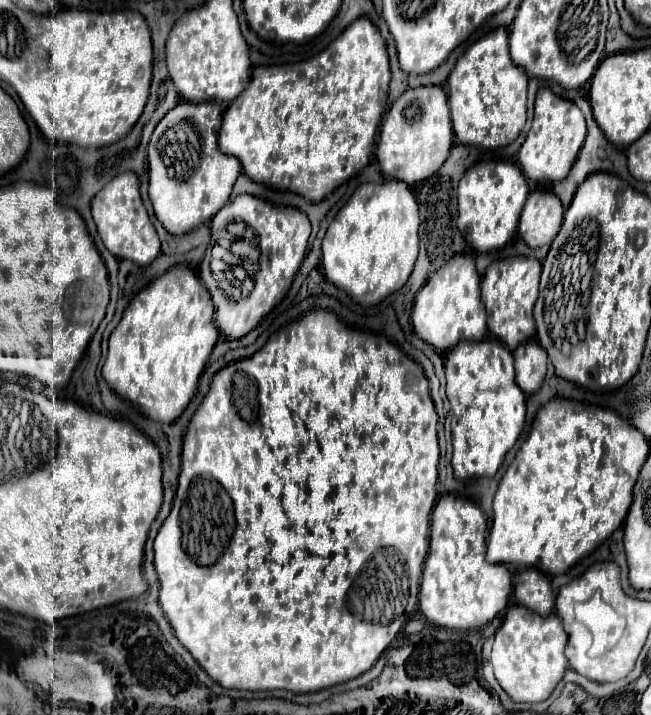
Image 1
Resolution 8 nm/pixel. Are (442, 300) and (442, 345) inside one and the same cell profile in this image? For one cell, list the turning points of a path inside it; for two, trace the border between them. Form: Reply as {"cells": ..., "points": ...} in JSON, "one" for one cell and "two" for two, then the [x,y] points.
{"cells":"one","points":[[436,323]]}

